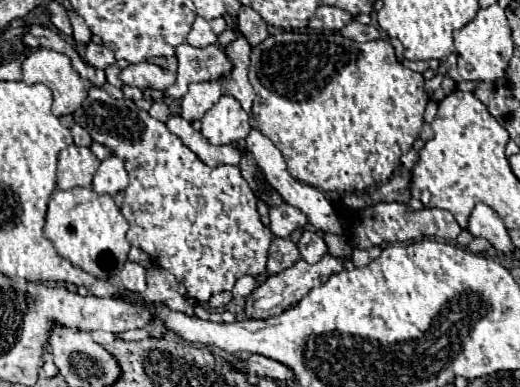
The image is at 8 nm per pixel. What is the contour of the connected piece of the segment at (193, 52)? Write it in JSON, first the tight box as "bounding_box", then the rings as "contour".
{"bounding_box":[166,43,230,99],"contour":[[[184,43],[178,47],[176,55],[178,55],[178,81],[170,89],[166,89],[168,97],[174,99],[184,97],[190,83],[220,79],[226,73],[230,73],[230,61],[226,53],[220,51],[216,45],[198,49]]]}

